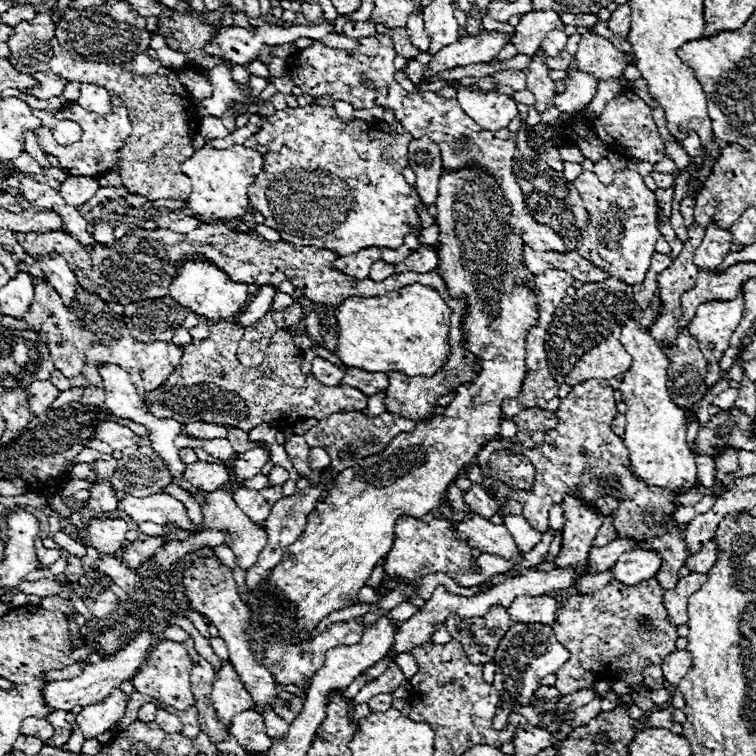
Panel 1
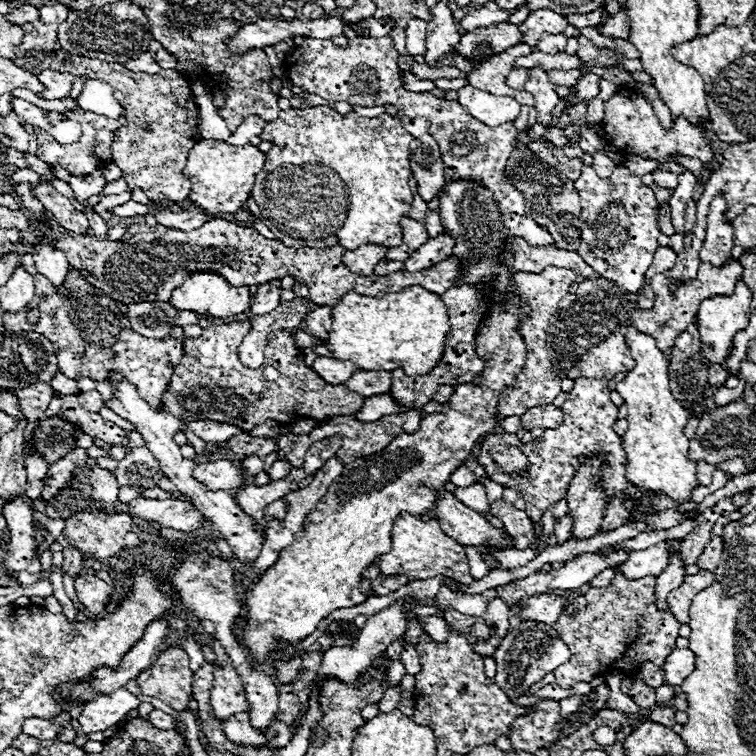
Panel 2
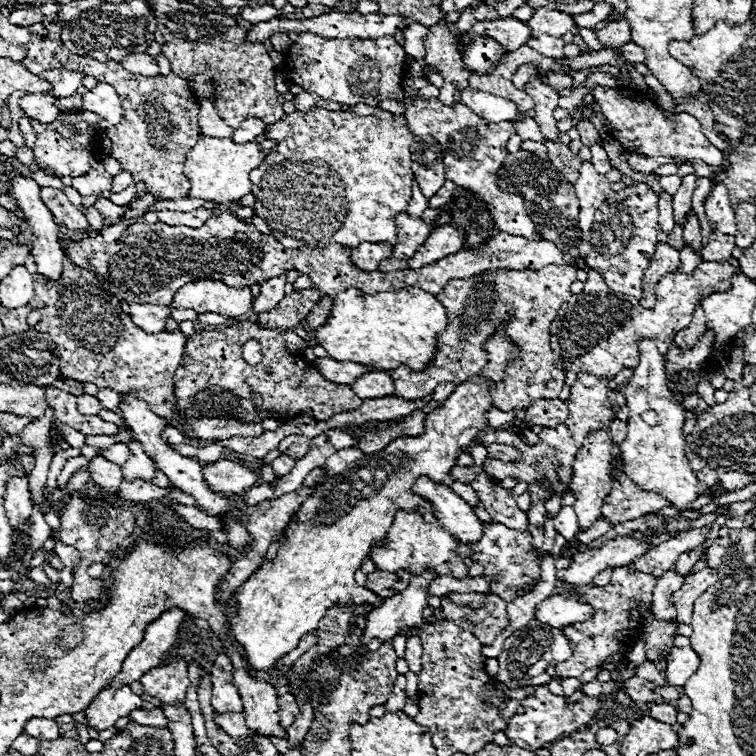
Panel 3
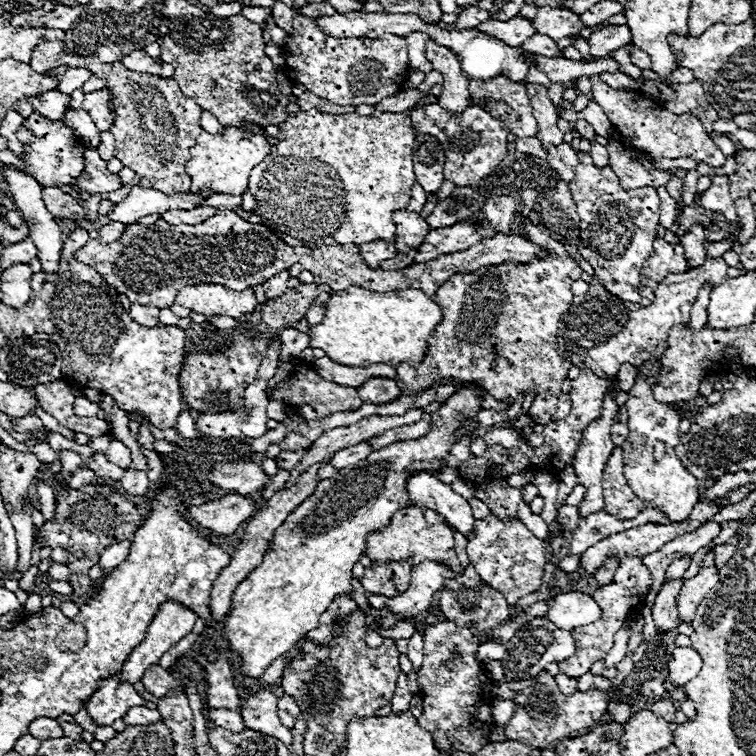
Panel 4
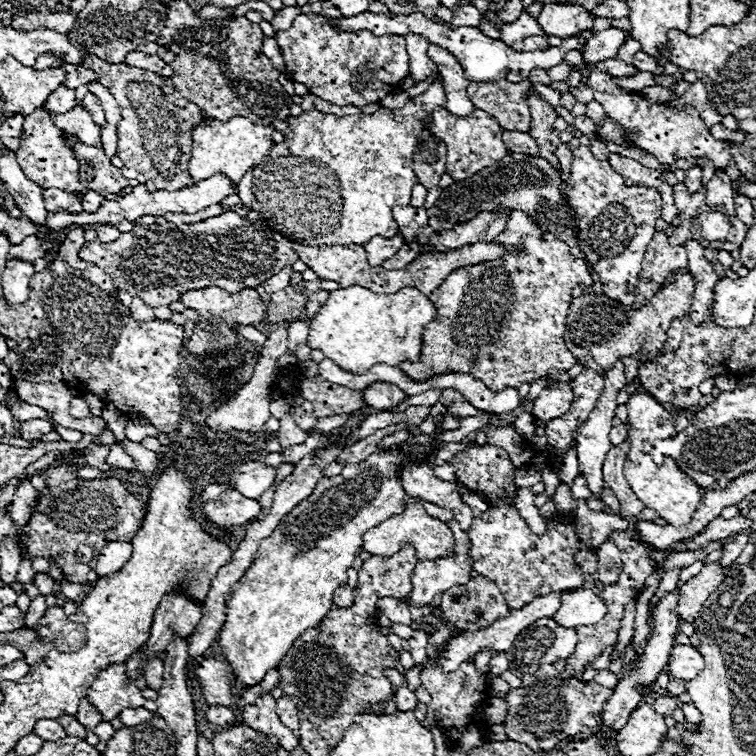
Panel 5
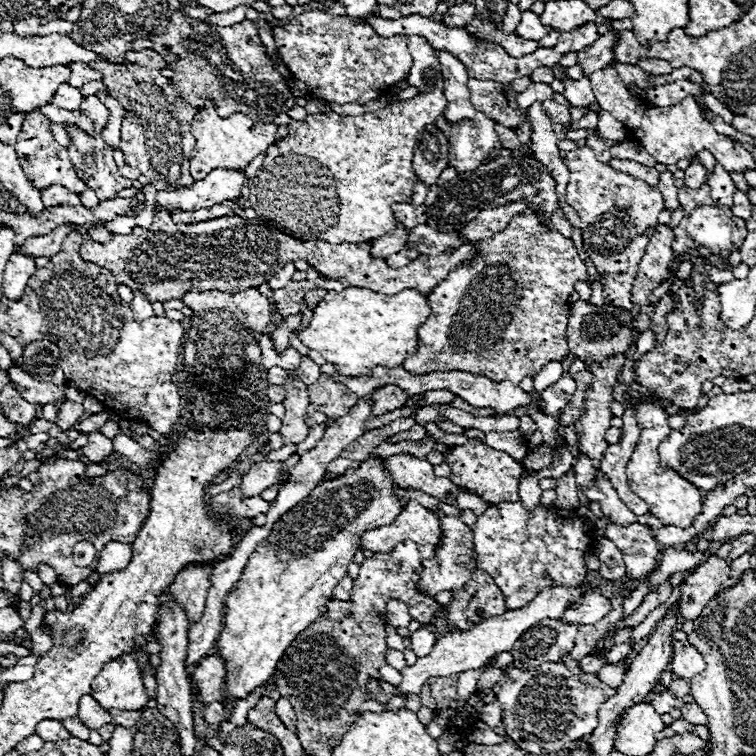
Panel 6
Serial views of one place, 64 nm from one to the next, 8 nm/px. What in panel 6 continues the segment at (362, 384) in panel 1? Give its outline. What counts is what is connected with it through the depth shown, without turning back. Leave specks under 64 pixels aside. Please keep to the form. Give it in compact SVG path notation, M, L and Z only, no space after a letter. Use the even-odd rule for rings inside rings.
M376 388L372 392L372 398L376 400L376 408L372 408L372 416L380 416L386 412L392 412L396 408L404 408L408 402L408 392L402 388Z

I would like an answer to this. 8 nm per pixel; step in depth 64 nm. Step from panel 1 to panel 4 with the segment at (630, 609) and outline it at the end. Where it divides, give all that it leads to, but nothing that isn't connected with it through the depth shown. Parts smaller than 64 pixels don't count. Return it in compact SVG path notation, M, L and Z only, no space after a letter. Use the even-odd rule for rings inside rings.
M626 556L626 558L622 558L622 564L616 570L616 576L614 576L612 584L600 586L598 590L592 592L594 600L604 610L604 616L600 616L600 620L596 620L596 624L588 624L584 628L574 628L572 630L572 634L576 636L576 654L566 658L564 662L560 662L560 672L570 676L570 678L580 678L584 672L590 670L590 666L596 660L602 660L606 656L606 652L612 648L612 644L614 644L612 636L622 628L624 620L632 612L636 612L640 608L640 604L644 602L644 598L650 592L650 586L652 586L652 574L642 564L642 558L640 556Z

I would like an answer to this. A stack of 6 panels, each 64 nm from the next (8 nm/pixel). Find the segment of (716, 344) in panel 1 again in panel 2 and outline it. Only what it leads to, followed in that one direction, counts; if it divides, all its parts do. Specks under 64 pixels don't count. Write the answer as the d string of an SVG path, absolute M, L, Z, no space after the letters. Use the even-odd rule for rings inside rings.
M740 278L736 282L736 290L732 296L714 296L708 298L700 304L698 310L698 326L700 326L700 338L702 338L702 356L708 362L714 364L724 364L728 350L732 346L732 338L736 332L744 330L748 326L748 310L750 310L750 302L752 302L752 290L744 284L744 280Z

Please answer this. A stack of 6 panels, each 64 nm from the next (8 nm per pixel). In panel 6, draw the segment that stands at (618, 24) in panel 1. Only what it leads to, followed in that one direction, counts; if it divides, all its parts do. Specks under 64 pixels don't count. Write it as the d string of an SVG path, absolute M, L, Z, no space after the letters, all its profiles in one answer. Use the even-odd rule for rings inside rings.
M610 32L608 36L602 36L600 40L596 40L596 44L576 52L576 58L578 58L578 64L582 66L584 70L584 76L590 78L592 72L608 66L608 62L614 60L612 56L612 46L616 44L616 32Z

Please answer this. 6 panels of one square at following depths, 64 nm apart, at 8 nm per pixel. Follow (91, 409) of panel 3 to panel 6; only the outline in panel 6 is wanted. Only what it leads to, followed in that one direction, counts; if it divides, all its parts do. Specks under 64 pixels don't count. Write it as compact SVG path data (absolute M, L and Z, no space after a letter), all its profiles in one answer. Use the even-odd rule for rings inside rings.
M66 400L66 402L60 406L58 414L56 414L56 424L58 424L60 428L64 428L64 430L70 430L70 428L76 424L76 420L78 420L82 414L84 414L82 404Z

